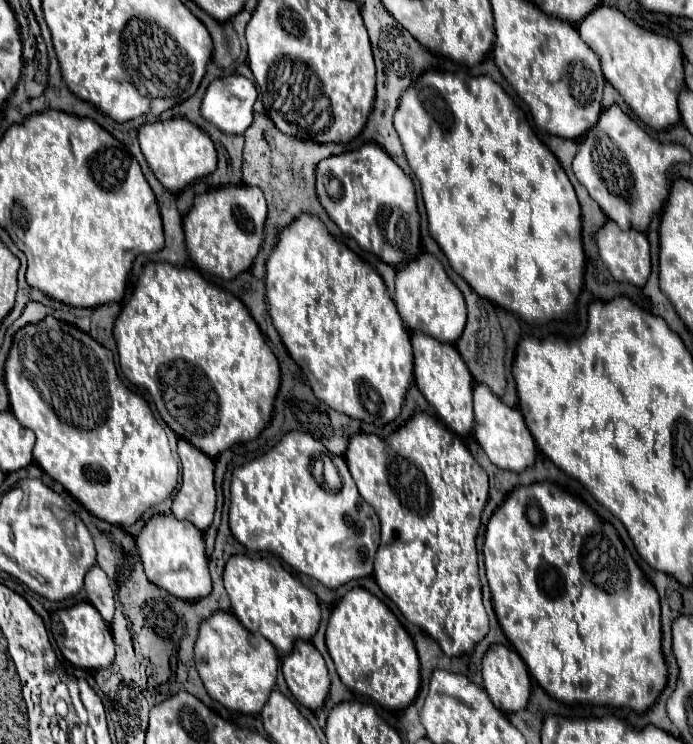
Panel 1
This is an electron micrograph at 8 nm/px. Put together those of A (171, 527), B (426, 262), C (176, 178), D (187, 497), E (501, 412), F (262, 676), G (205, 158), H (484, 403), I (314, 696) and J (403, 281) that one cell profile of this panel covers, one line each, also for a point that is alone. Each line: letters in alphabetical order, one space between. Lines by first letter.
A
B J
C G
D
E H
F
I

